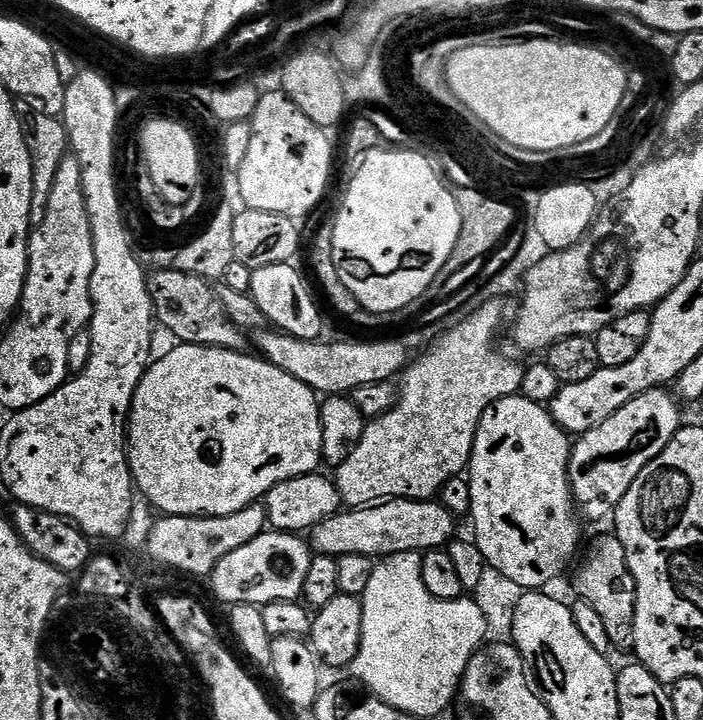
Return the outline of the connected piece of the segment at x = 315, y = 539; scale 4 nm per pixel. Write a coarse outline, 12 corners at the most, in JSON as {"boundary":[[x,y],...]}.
{"boundary":[[435,499],[341,510],[313,553],[383,558],[444,548],[457,517]]}

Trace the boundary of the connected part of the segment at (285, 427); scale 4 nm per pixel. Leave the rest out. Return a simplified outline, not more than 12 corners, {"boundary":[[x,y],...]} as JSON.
{"boundary":[[177,343],[138,382],[135,487],[225,516],[321,467],[321,401]]}

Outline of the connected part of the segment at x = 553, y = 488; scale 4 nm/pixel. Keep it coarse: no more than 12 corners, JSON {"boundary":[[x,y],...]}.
{"boundary":[[494,402],[466,479],[487,567],[523,590],[581,551],[569,433]]}

